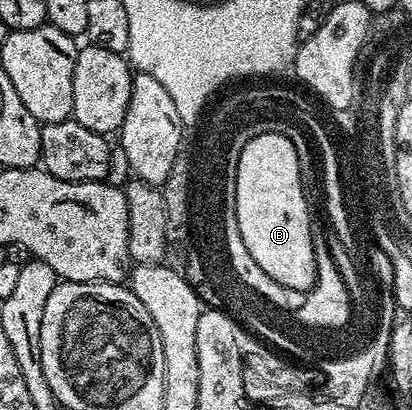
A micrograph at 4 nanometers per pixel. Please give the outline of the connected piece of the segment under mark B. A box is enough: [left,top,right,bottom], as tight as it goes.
[237,133,317,292]

